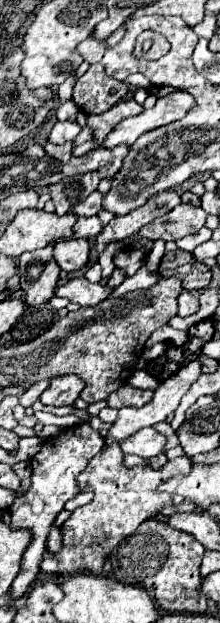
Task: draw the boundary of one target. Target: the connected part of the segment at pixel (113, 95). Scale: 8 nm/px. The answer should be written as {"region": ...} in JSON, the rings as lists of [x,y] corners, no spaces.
{"region":[[[92,64],[92,66],[88,68],[88,72],[78,78],[78,82],[76,82],[76,86],[74,86],[72,100],[74,100],[76,106],[78,106],[82,112],[86,112],[86,114],[104,114],[104,112],[108,112],[112,106],[116,106],[118,102],[126,100],[128,94],[132,96],[130,86],[128,86],[126,82],[118,82],[118,80],[114,80],[114,78],[108,78],[108,76],[104,74],[104,68],[102,68],[102,66]]]}

